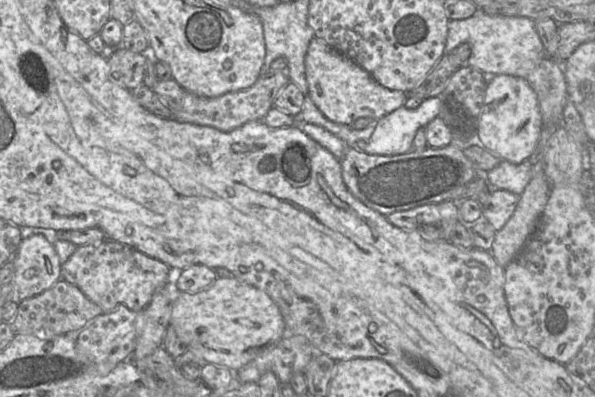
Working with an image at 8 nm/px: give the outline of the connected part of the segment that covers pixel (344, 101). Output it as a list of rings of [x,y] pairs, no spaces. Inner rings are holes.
[[[316,36],[310,41],[305,57],[305,76],[312,101],[336,123],[350,125],[361,117],[378,120],[404,106],[407,99],[405,92],[383,87],[354,60]]]

